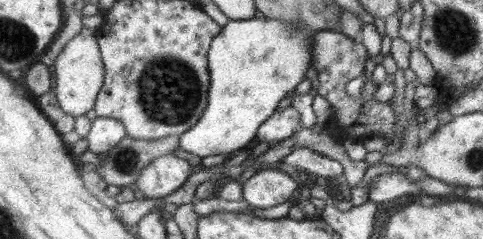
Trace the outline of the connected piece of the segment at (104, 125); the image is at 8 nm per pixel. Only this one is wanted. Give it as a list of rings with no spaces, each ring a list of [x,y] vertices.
[[[98,116],[91,122],[91,129],[86,136],[86,140],[88,140],[87,150],[102,156],[126,137],[125,126],[120,121]]]

